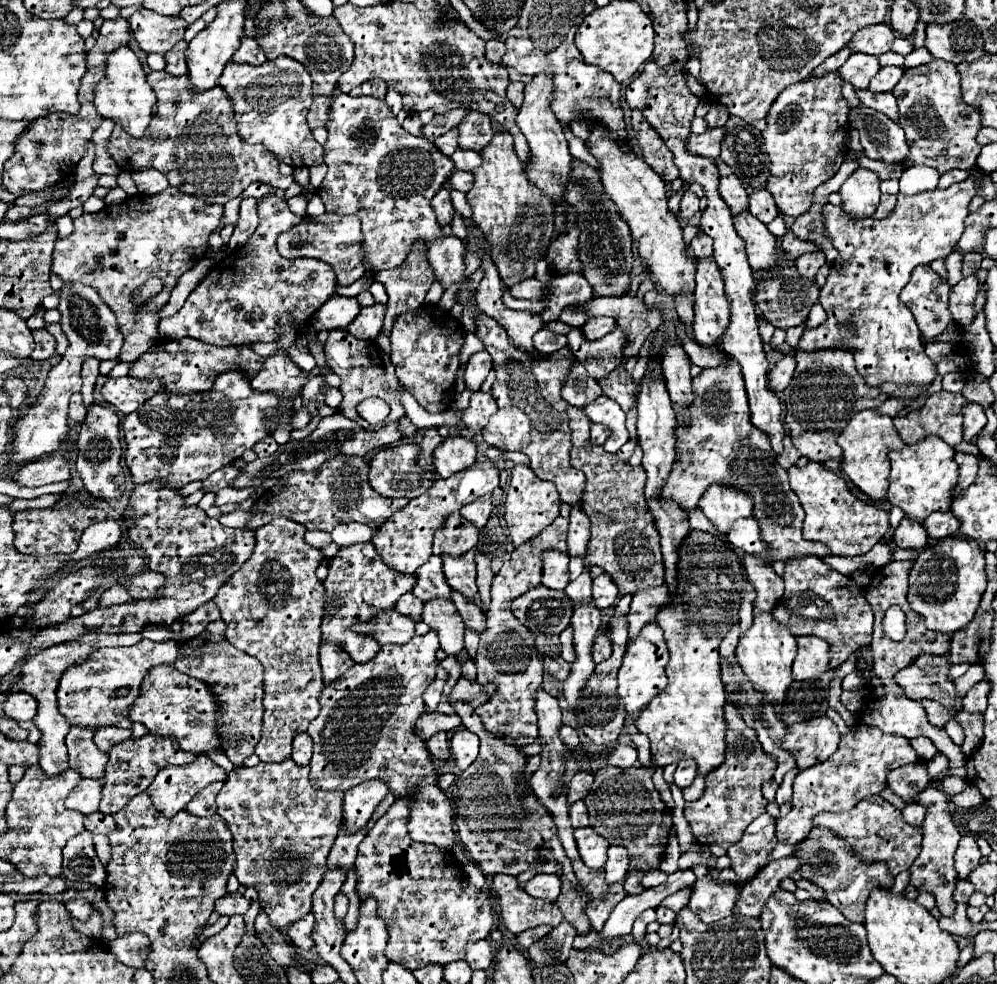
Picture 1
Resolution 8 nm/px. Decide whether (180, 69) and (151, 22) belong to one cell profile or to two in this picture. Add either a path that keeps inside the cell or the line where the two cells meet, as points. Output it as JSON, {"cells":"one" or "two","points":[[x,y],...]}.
{"cells":"two","points":[[164,55],[177,42],[184,39]]}

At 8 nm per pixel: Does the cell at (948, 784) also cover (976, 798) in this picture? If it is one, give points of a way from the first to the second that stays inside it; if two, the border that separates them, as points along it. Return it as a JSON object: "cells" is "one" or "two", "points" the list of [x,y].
{"cells":"two","points":[[950,797],[956,796],[957,794],[963,792],[963,790],[967,788],[969,782]]}

